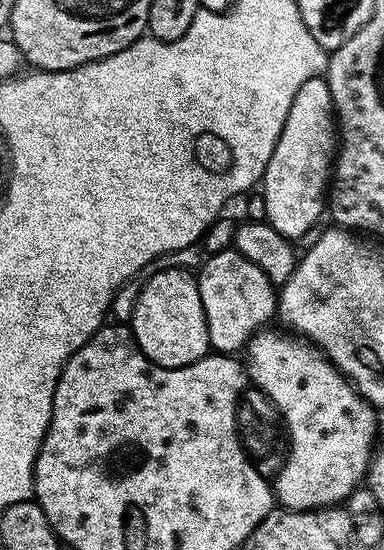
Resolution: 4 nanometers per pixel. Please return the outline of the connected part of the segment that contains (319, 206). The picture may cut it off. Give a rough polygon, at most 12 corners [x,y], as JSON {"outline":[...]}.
{"outline":[[325,76],[296,91],[260,182],[299,239],[328,205],[336,114]]}

